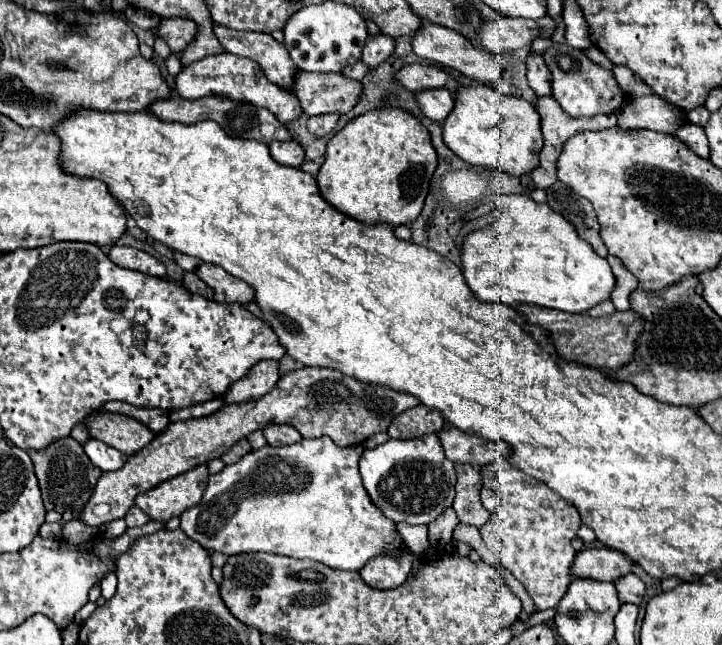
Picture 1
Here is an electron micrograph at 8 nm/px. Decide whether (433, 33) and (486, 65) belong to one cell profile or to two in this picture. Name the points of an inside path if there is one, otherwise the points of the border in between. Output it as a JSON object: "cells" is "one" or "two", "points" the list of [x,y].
{"cells":"one","points":[[459,54]]}

